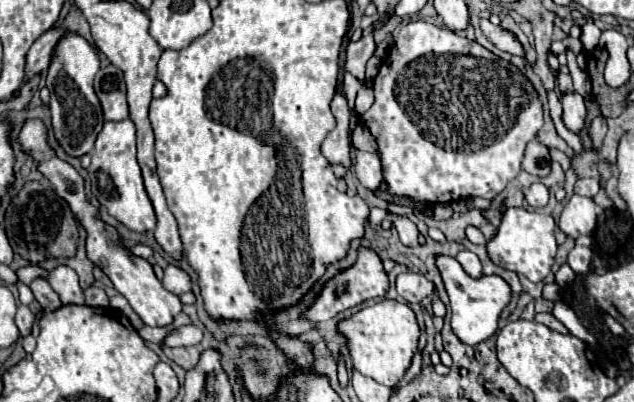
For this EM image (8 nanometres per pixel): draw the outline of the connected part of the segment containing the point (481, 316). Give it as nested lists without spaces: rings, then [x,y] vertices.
[[[439,257],[437,267],[441,271],[441,277],[445,281],[445,289],[447,289],[449,299],[451,299],[451,311],[453,311],[451,329],[457,335],[457,339],[465,345],[471,345],[471,347],[487,341],[497,331],[499,315],[511,299],[509,285],[497,275],[491,275],[491,277],[483,275],[481,279],[471,279],[463,271],[459,261],[453,257]]]

